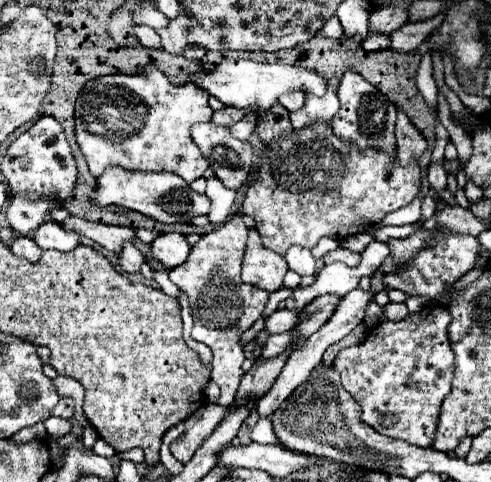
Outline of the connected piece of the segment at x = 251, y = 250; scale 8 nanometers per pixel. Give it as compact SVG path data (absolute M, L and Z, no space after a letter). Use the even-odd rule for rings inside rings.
M250 228L246 252L242 258L242 280L266 292L276 292L282 286L286 272L286 260L280 254L264 248L258 230Z

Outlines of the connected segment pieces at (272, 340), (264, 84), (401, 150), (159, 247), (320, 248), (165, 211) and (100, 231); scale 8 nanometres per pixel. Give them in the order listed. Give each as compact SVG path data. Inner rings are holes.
M288 330L288 332L284 332L284 334L270 336L270 338L268 338L268 342L266 342L266 350L262 352L260 360L268 360L268 358L272 358L272 356L280 354L280 352L288 346L288 342L290 342L290 338L292 338L292 332L294 332L294 330Z
M224 58L216 68L212 70L198 70L190 72L190 82L198 88L204 88L210 96L218 98L224 104L232 104L238 108L244 108L248 104L258 104L260 110L272 108L274 102L278 102L280 94L300 90L300 92L312 92L316 96L324 96L326 92L326 80L324 76L296 66L284 66L284 64L258 64L252 60L234 60Z
M398 108L396 120L396 144L398 144L398 162L406 166L412 158L420 158L426 150L426 138L418 128L408 120L408 116Z
M168 232L168 234L160 234L160 238L156 238L150 244L150 252L164 266L176 268L188 260L190 244L188 244L186 236L182 236L178 232Z
M322 238L322 240L312 248L312 256L314 256L316 260L320 260L326 252L336 250L338 246L340 246L340 242L338 242L338 240L334 240L334 238Z
M120 166L106 168L96 178L96 190L92 194L92 202L96 206L124 206L128 210L140 212L152 220L164 222L164 224L176 224L176 222L190 222L194 216L208 214L210 200L204 194L194 192L180 176L170 172L132 172Z
M76 216L66 218L60 224L64 230L68 232L80 232L82 236L94 240L96 244L112 250L112 252L120 252L124 242L132 242L134 238L134 230L132 228L122 228L122 226L108 226L108 224L96 224L90 220L82 220Z

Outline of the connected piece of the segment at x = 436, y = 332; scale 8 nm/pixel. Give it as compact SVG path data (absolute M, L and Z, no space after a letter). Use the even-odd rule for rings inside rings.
M430 304L400 322L376 324L364 342L336 356L334 368L342 376L342 386L362 406L362 420L376 432L420 448L432 446L438 412L454 376L454 352L448 342L450 320L446 306Z

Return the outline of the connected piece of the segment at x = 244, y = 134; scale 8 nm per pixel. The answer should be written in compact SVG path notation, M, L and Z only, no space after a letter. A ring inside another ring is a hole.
M251 112L236 122L230 132L232 132L232 136L238 138L238 140L248 140L250 134L254 132L254 128L256 128L256 122L258 122L258 114Z

